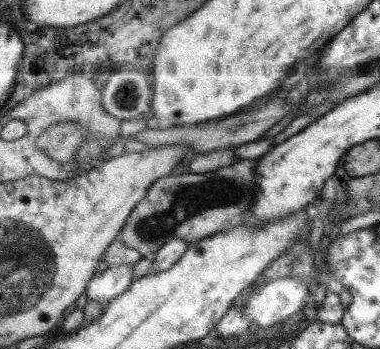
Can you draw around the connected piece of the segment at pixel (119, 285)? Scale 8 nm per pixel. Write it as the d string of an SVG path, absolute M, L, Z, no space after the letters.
M124 263L109 268L98 276L93 276L84 292L88 297L88 302L110 302L119 294L126 292L126 289L133 283L132 270L134 270L133 264Z

